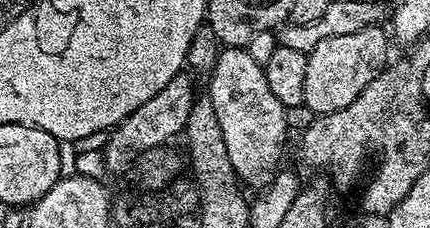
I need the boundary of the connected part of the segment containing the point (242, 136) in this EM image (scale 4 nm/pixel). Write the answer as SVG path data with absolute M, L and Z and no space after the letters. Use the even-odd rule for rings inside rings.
M244 48L223 49L213 72L208 76L208 82L208 93L224 134L232 168L246 186L265 187L279 169L278 161L286 146L286 107L280 104L280 100L276 100L272 88L268 88L268 76L263 66L256 64L256 60L252 60Z

